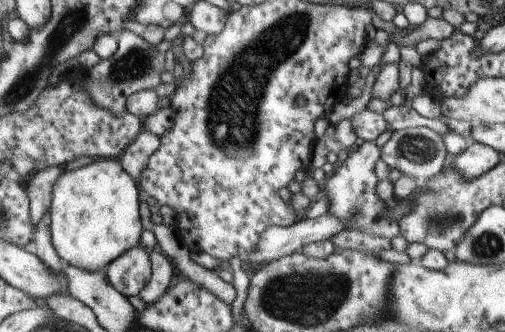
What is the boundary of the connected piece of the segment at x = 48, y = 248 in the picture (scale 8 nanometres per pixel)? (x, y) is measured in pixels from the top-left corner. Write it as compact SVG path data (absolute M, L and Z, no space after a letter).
M49 210L44 212L44 216L34 226L31 250L38 257L38 260L41 260L42 264L46 266L46 270L54 272L56 276L60 274L60 270L63 270L62 260L50 244Z

